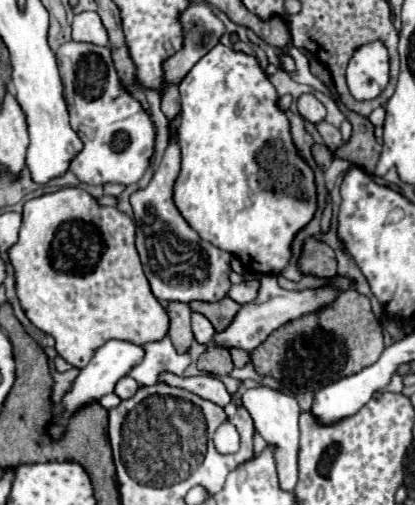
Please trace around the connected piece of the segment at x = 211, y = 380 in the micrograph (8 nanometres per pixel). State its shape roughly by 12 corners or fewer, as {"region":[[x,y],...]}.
{"region":[[211,375],[173,377],[161,381],[193,391],[219,407],[231,401],[225,385]]}

